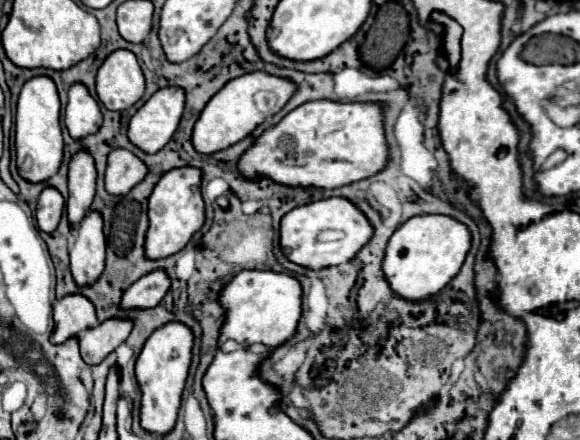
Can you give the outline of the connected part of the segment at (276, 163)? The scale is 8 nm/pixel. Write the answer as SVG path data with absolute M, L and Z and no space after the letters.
M318 99L308 101L294 111L290 111L278 125L268 129L242 157L240 157L240 173L252 179L258 179L262 175L270 177L276 183L282 185L300 185L300 187L322 187L322 189L334 189L344 187L354 181L368 179L376 173L380 173L388 161L390 161L390 147L384 133L384 103L372 101L350 101L340 103L332 99Z

